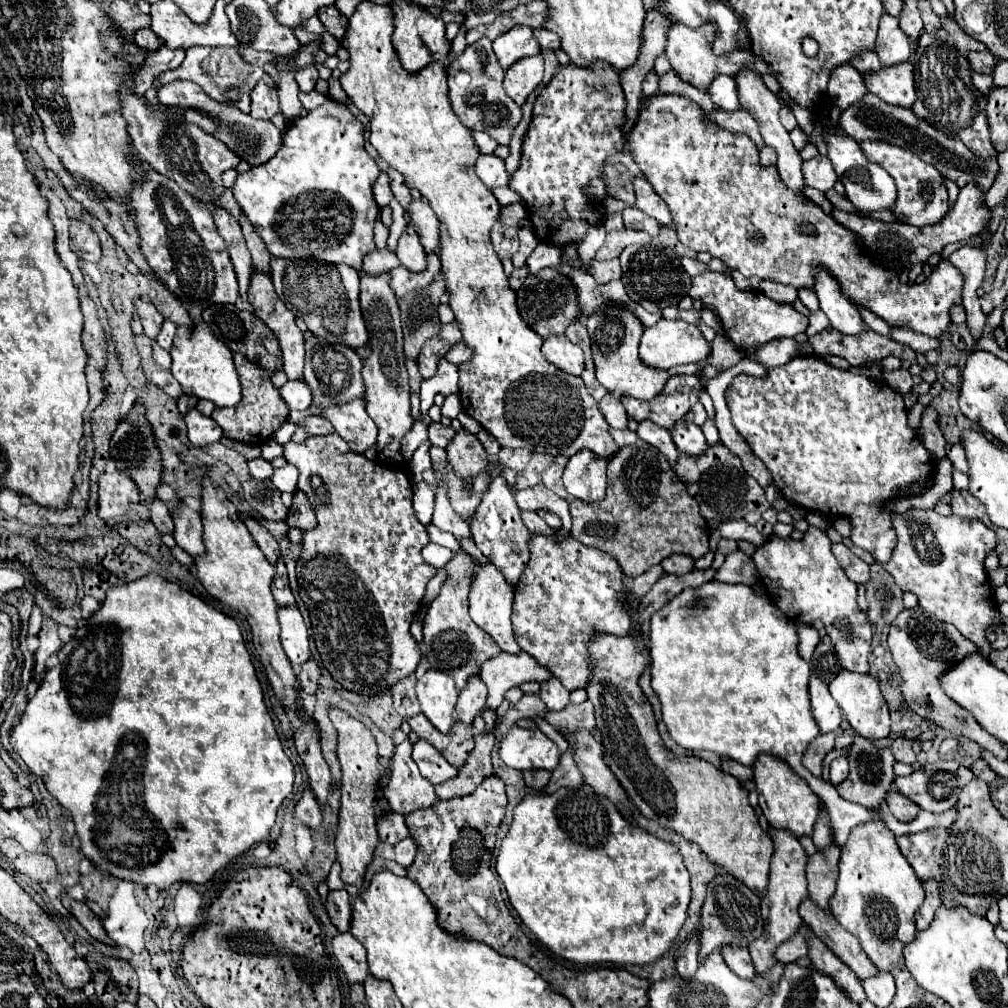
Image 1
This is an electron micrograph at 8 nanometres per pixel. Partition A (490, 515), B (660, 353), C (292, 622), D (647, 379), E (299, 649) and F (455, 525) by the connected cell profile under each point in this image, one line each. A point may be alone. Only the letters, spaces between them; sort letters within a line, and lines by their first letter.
A
B
C E
D
F

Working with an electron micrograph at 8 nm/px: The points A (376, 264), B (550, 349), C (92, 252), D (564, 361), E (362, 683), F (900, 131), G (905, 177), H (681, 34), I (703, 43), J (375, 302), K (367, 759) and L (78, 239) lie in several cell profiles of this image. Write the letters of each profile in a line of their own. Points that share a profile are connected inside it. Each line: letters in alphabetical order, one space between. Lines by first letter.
A
B D
C L
E
F
G
H I
J
K

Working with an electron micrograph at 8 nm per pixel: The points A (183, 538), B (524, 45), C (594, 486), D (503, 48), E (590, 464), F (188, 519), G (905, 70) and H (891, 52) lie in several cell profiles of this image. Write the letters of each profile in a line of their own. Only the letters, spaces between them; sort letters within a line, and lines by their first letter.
A F
B D
C E
G
H

